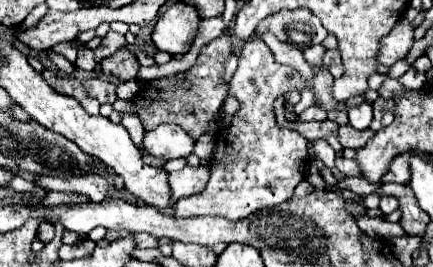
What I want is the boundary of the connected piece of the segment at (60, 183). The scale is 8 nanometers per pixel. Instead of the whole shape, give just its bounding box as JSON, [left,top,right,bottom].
[35,174,109,202]

